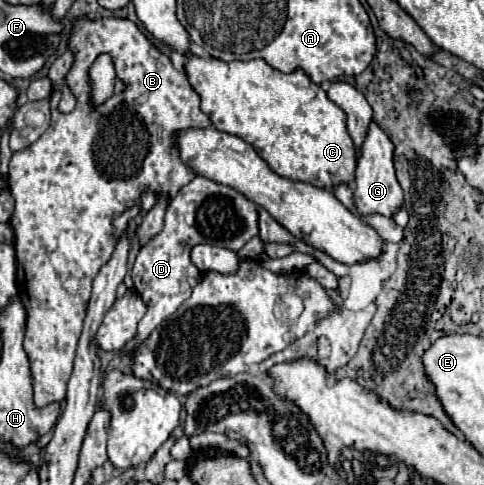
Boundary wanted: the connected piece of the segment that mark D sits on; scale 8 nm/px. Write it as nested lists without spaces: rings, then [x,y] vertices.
[[[197,175],[189,185],[181,187],[175,199],[169,201],[165,213],[165,227],[163,231],[147,243],[133,265],[133,283],[135,291],[147,305],[145,317],[139,321],[137,335],[123,347],[123,353],[131,355],[133,349],[149,337],[149,333],[169,315],[177,311],[177,307],[189,299],[191,289],[199,283],[201,271],[191,261],[191,249],[195,245],[215,245],[215,247],[229,247],[239,251],[253,235],[257,227],[257,205],[245,199],[239,191],[229,185],[213,183],[207,177]]]

